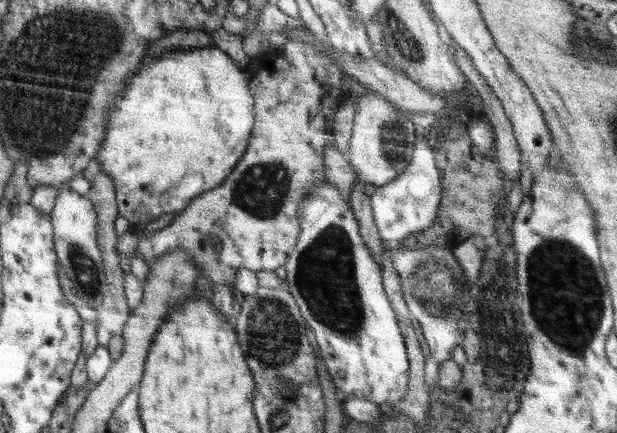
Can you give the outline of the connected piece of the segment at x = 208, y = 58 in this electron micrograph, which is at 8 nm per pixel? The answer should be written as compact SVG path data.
M214 45L162 52L142 64L116 110L108 116L107 138L93 167L104 169L112 177L118 214L132 227L147 225L162 214L179 213L196 197L220 186L248 148L255 122L254 98L244 68Z

